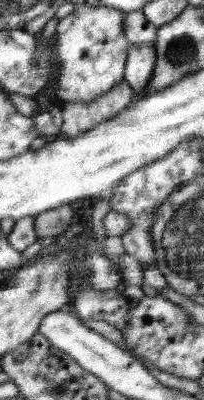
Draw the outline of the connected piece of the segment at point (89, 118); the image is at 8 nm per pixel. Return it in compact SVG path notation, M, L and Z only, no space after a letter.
M126 81L111 87L102 97L89 104L64 104L62 136L75 137L110 121L130 104L134 91Z

